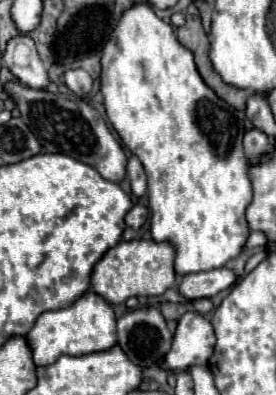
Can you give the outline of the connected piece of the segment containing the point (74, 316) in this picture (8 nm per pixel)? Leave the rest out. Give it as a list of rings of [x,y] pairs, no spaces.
[[[96,292],[84,294],[84,298],[76,300],[68,308],[50,310],[40,314],[34,328],[26,334],[26,340],[32,348],[34,364],[36,366],[48,366],[58,356],[84,356],[92,352],[110,350],[116,344],[116,316],[110,304]]]

